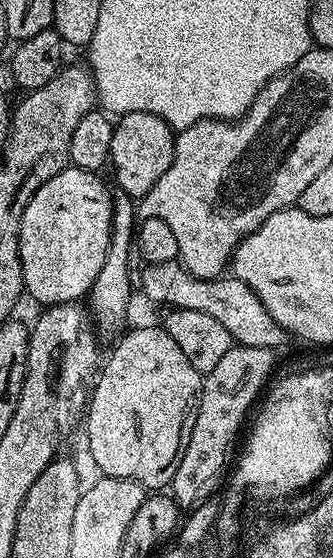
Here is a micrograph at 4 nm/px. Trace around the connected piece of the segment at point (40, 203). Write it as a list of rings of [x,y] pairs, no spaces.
[[[72,165],[64,167],[38,189],[35,197],[27,201],[27,209],[23,209],[23,225],[19,229],[23,281],[28,298],[30,295],[40,305],[84,300],[93,288],[95,277],[99,277],[99,269],[103,269],[103,257],[107,257],[113,224],[113,197],[111,187],[101,177],[95,171],[84,171]]]

